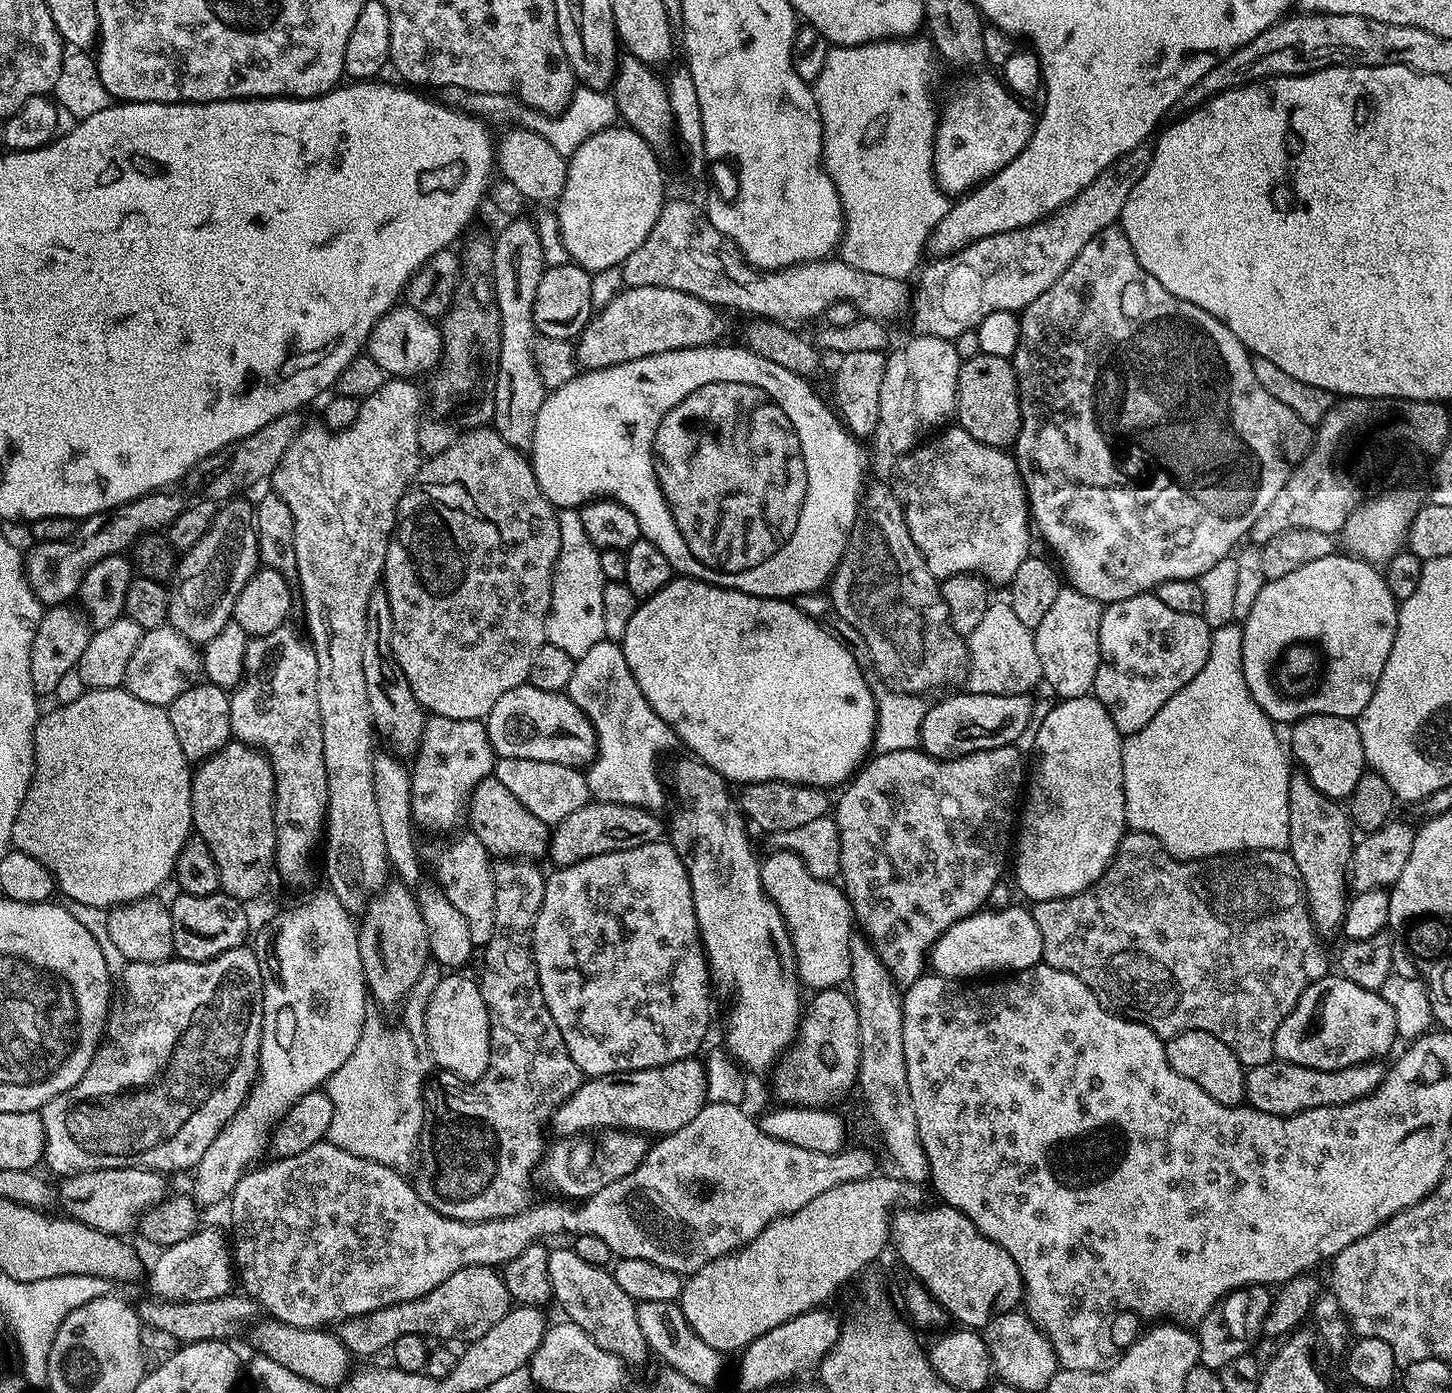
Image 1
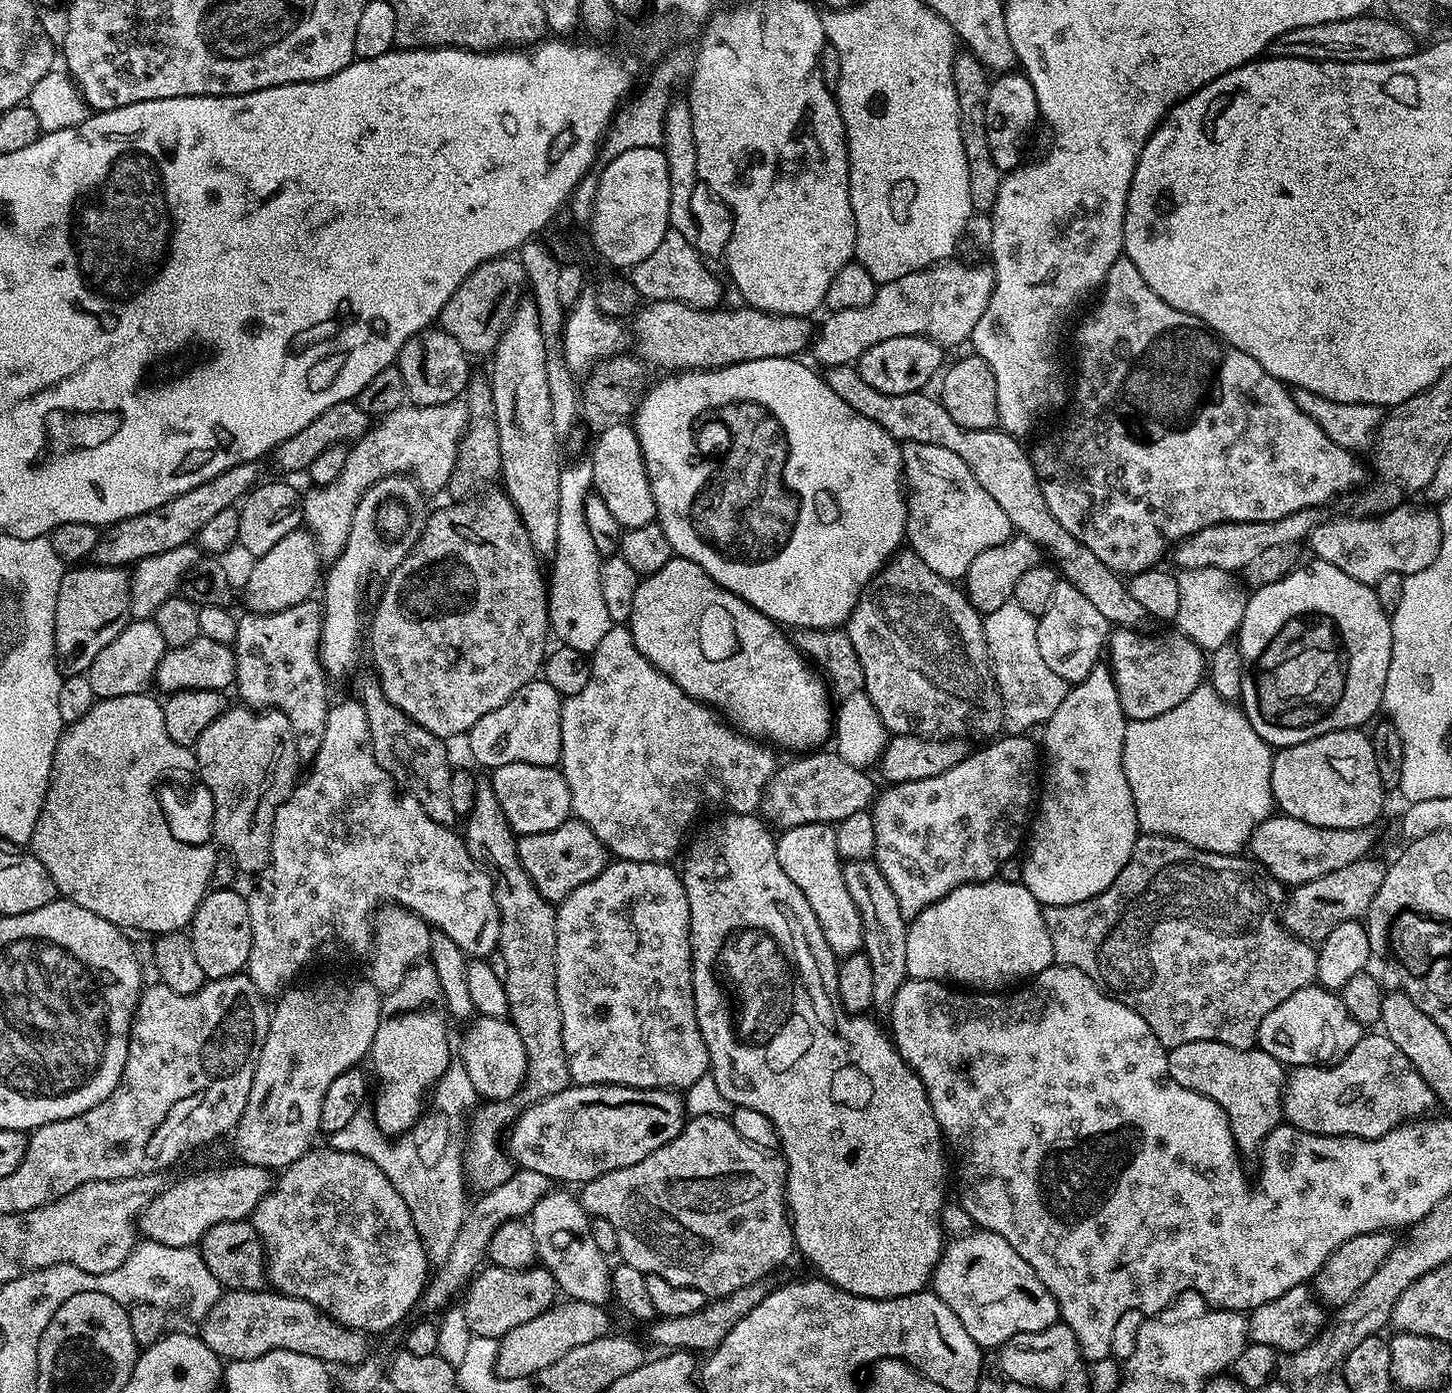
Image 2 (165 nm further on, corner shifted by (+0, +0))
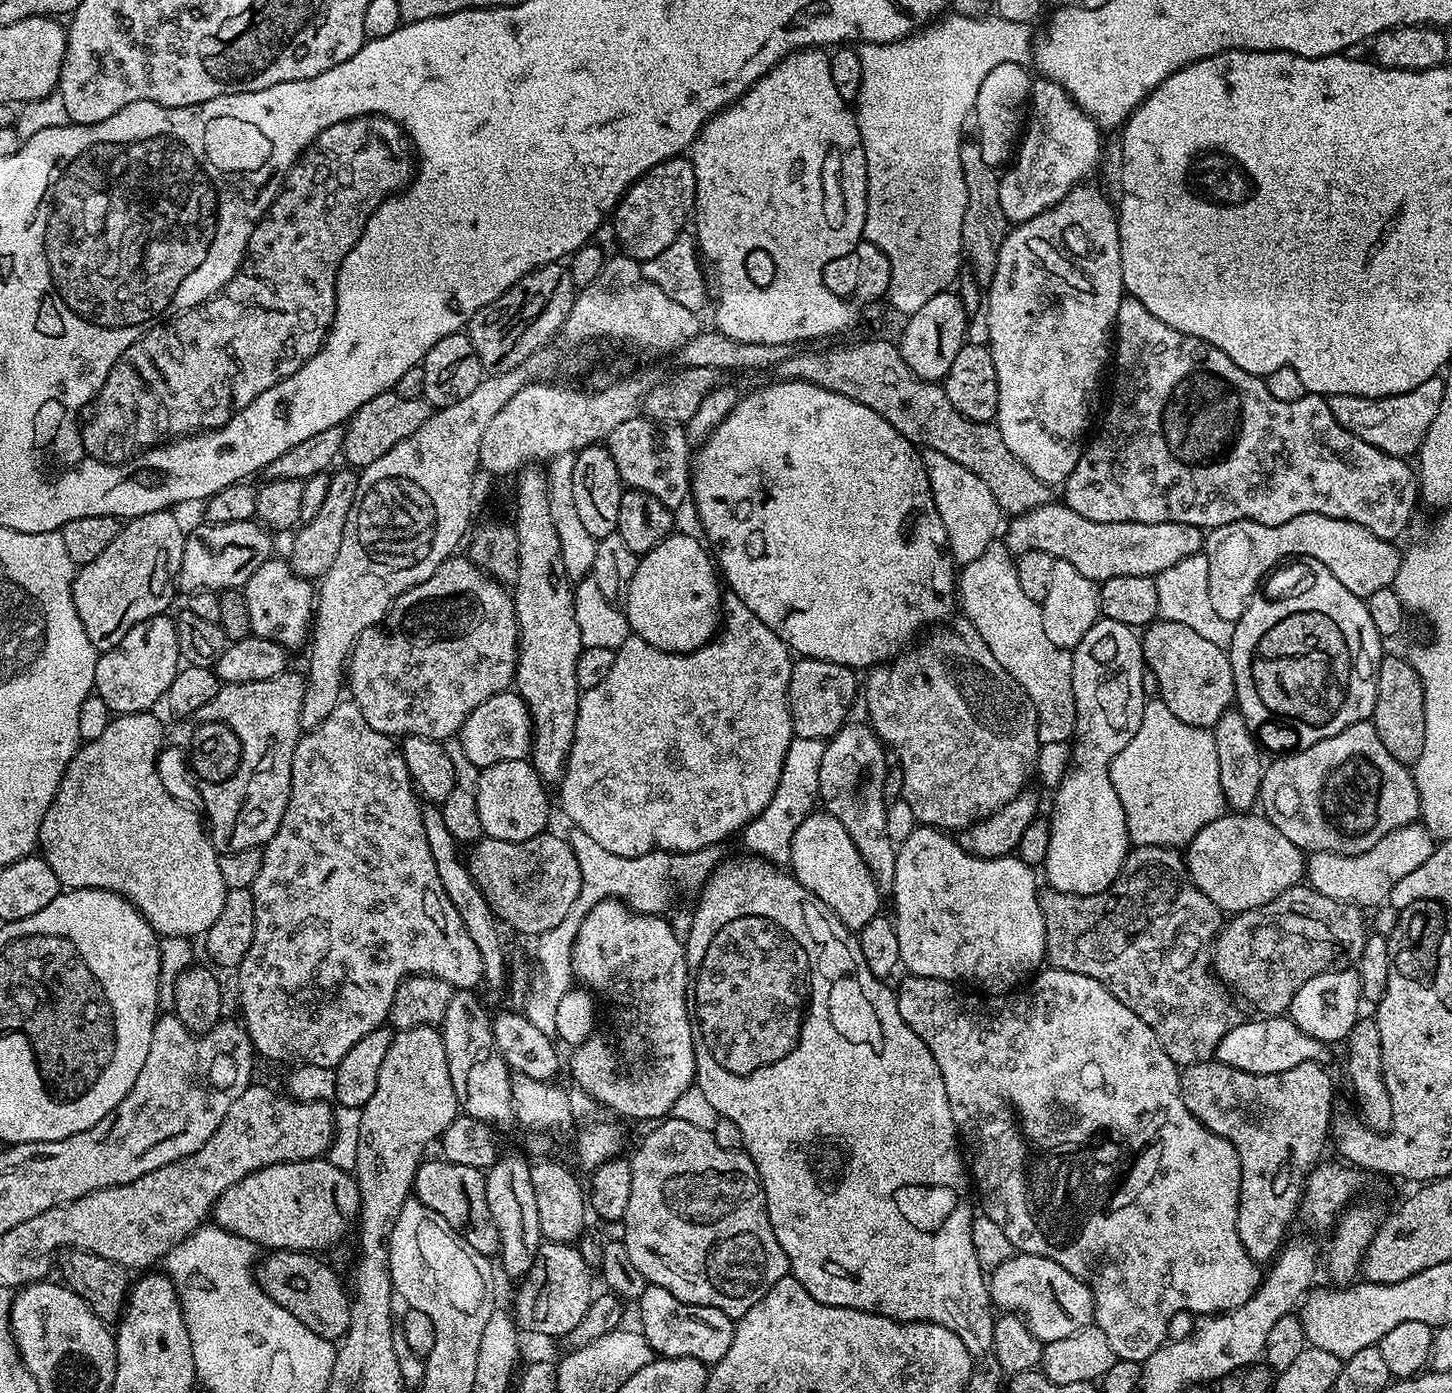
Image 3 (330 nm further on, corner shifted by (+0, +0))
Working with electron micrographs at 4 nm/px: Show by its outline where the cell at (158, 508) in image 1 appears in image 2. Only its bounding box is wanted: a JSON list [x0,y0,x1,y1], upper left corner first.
[91,462,261,567]

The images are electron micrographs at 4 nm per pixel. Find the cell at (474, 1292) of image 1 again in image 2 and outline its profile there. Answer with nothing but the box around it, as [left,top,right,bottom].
[462,1266,558,1341]

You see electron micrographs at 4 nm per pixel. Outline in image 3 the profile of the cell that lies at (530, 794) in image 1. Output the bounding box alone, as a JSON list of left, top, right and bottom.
[478,759,548,842]

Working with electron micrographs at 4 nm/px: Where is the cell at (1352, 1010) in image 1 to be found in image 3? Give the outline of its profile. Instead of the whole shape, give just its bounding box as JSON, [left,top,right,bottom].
[1215,1015,1327,1074]

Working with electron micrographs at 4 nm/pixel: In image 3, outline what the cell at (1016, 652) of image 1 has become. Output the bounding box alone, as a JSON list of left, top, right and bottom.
[958,542,1076,746]

